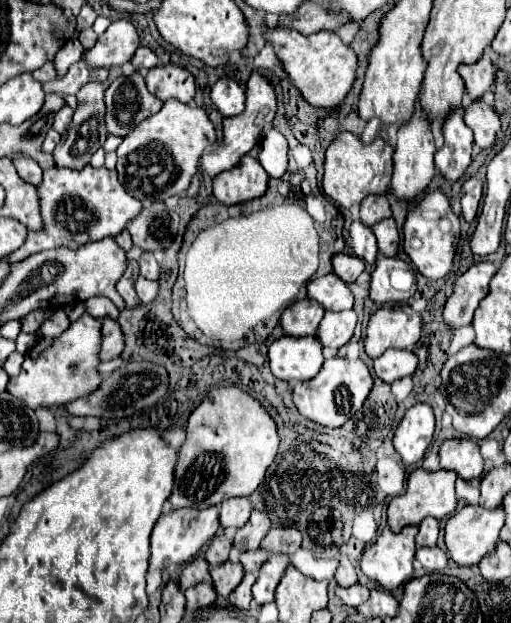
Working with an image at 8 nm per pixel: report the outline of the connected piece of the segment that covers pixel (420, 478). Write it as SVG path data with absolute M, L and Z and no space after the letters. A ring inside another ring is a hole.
M415 468L407 478L407 490L401 496L395 496L387 506L387 524L393 532L401 532L409 524L419 524L423 518L433 516L437 520L451 516L457 508L455 496L455 480L457 474L453 470L425 472L423 468Z

